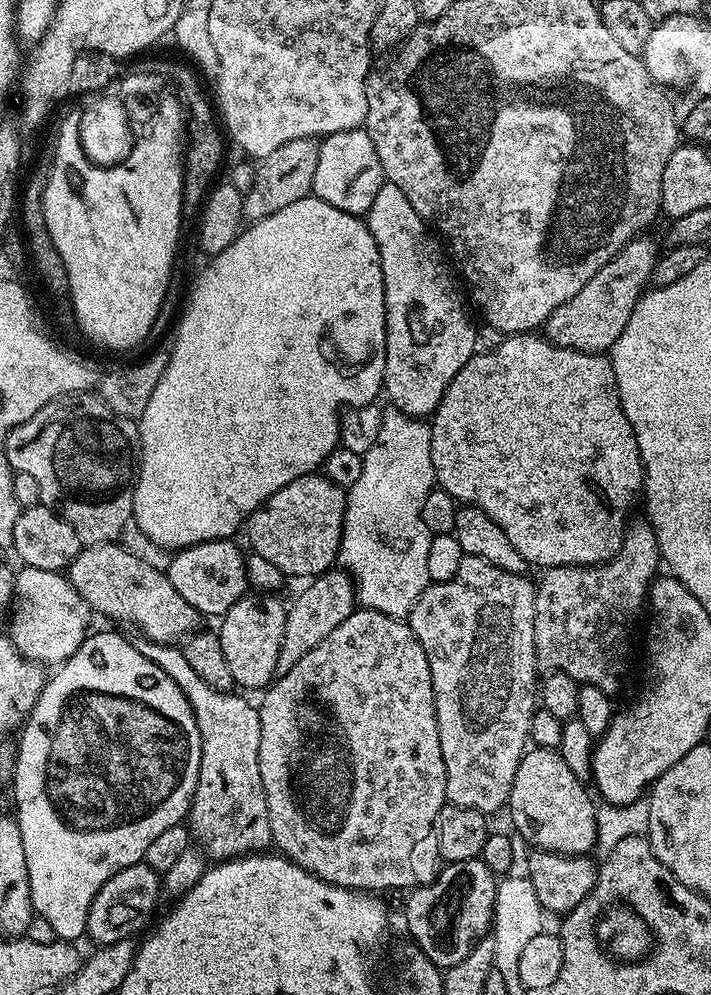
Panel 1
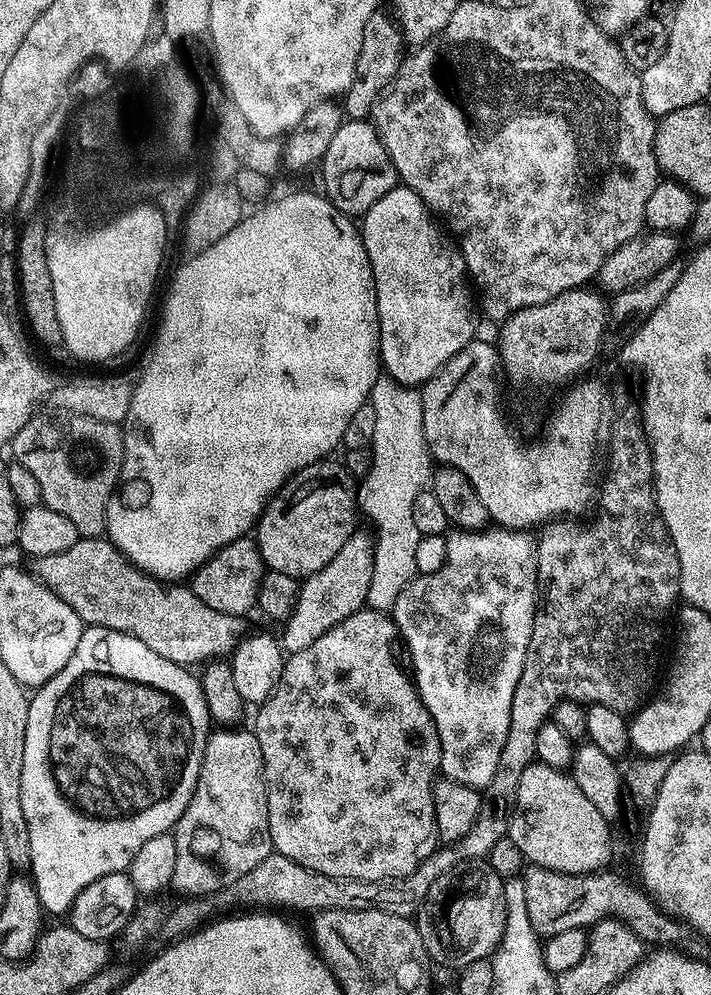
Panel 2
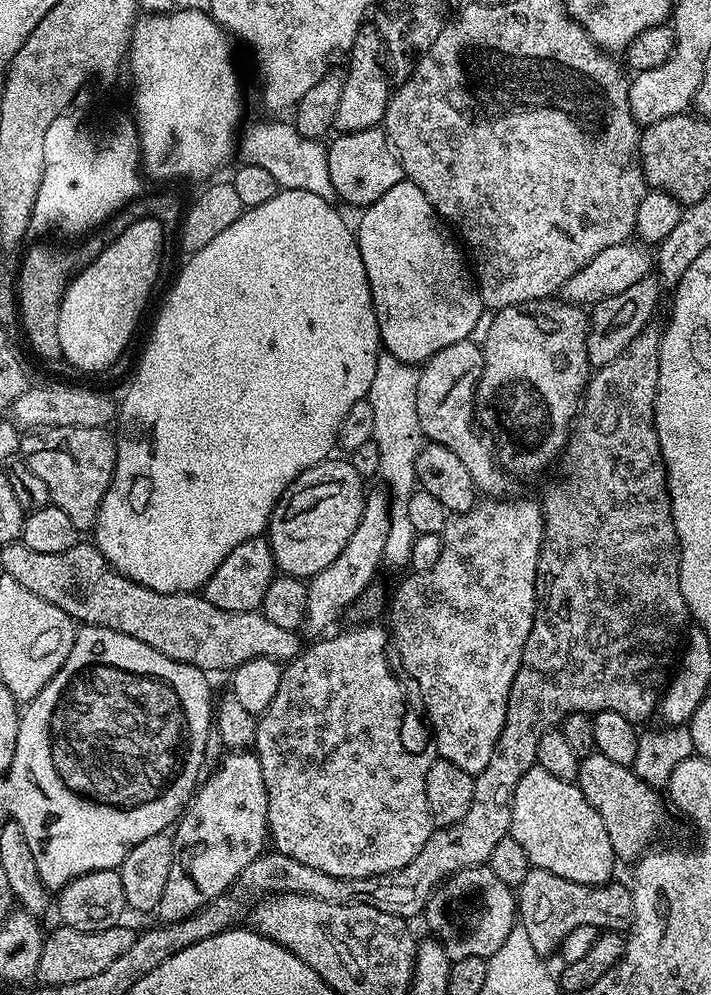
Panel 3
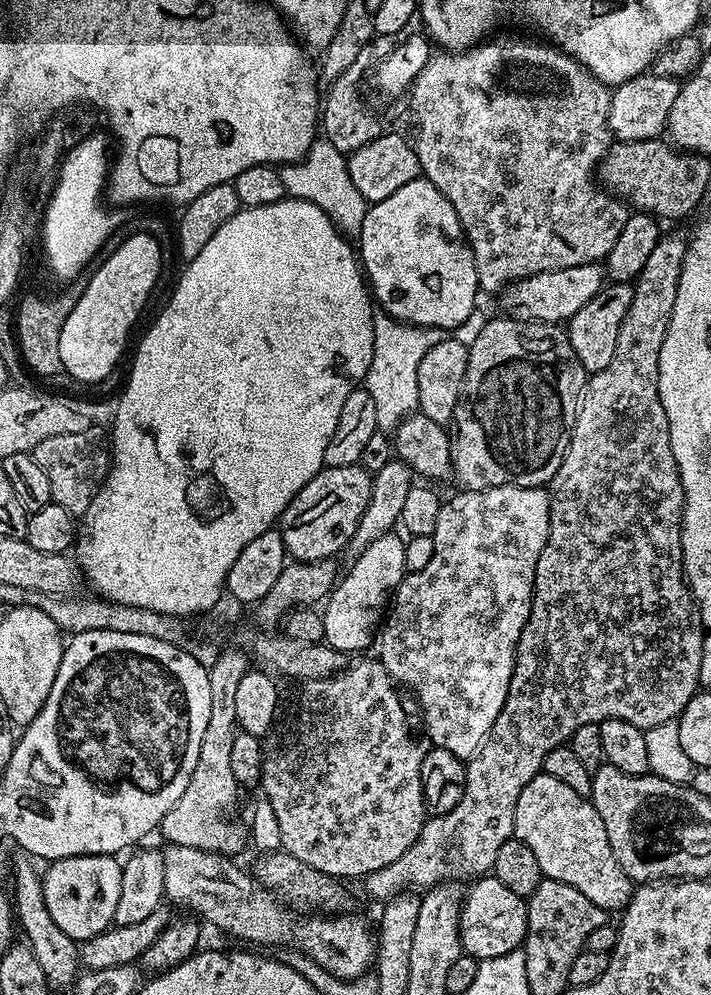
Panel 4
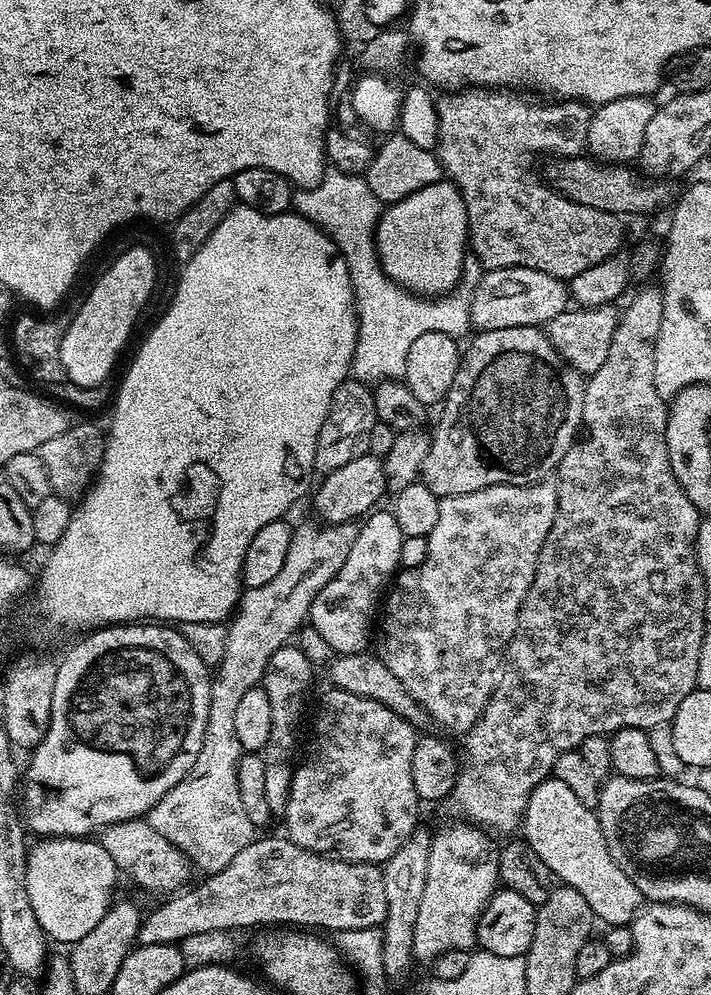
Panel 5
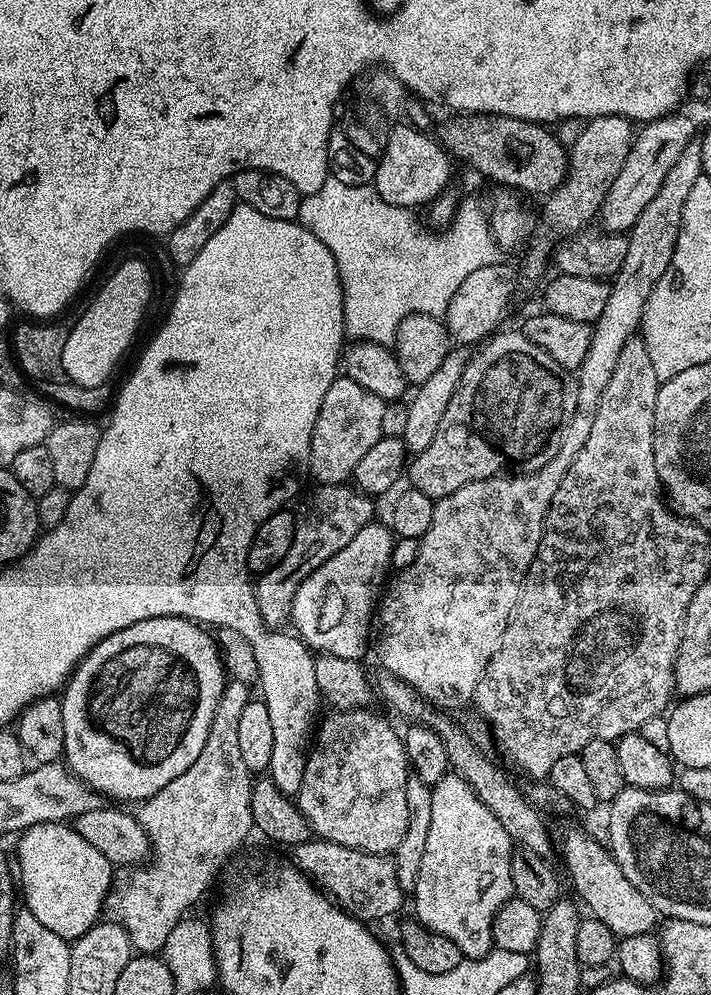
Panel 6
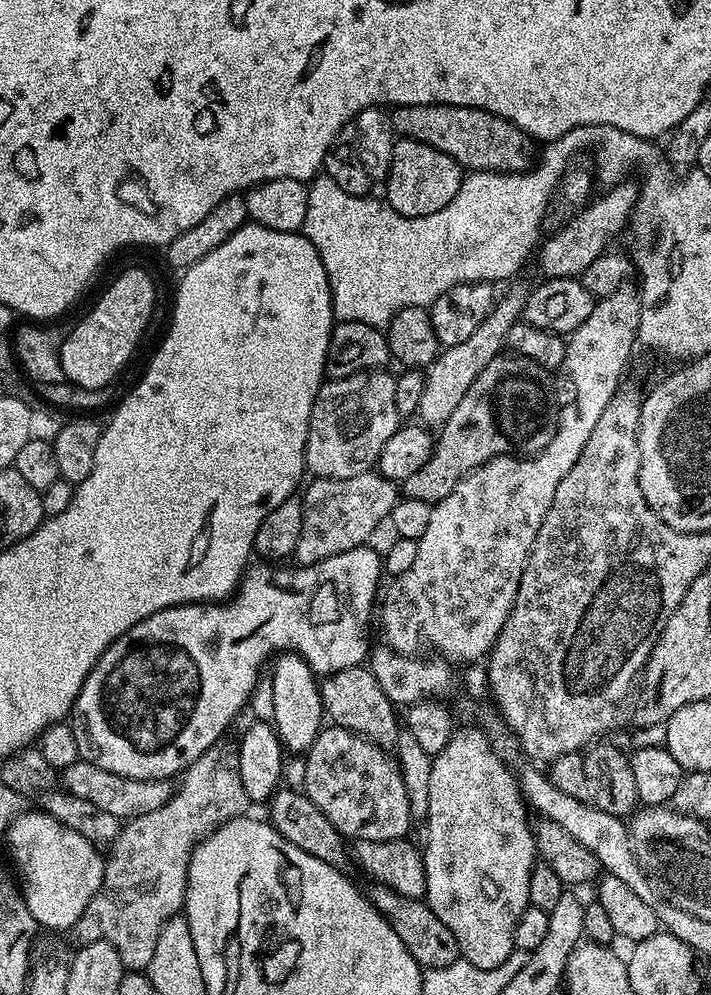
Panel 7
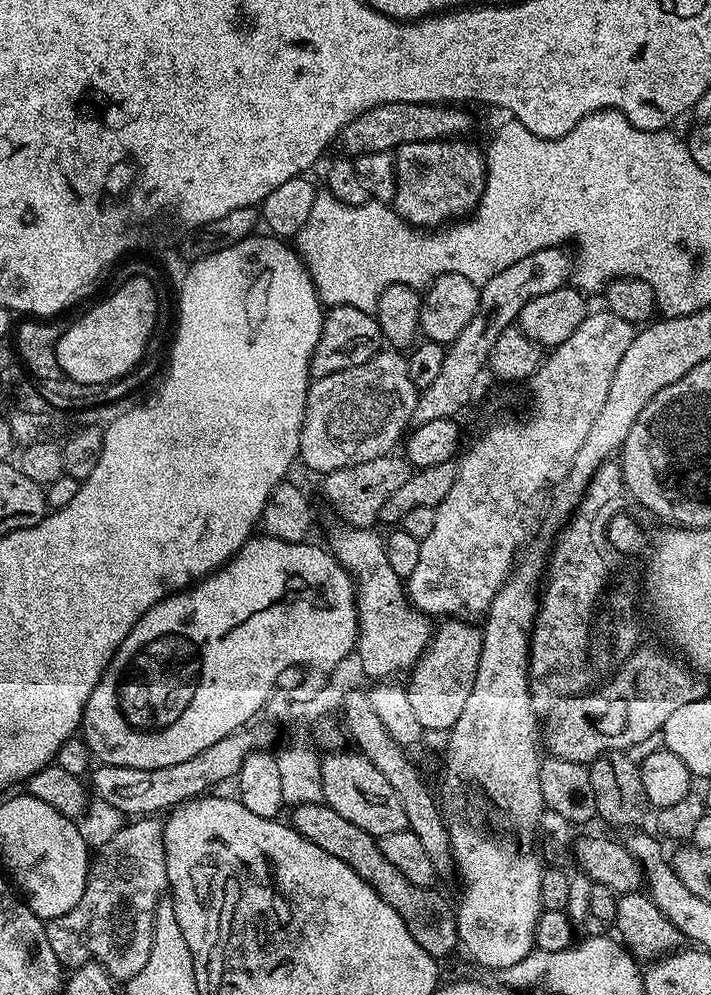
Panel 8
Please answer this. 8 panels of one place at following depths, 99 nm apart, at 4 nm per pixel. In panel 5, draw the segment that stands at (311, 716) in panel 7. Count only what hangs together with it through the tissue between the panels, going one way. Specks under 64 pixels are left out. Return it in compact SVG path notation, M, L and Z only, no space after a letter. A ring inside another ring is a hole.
M285 646L276 651L274 658L268 663L268 671L264 673L262 687L266 698L270 698L270 718L272 719L270 738L262 753L264 758L264 789L266 790L266 798L270 802L277 802L276 800L284 802L288 798L294 771L292 755L296 752L296 731L300 728L300 711L304 708L304 695L307 694L308 687L312 684L312 672L314 672L313 664L306 658L306 654L302 654L302 650L298 646Z

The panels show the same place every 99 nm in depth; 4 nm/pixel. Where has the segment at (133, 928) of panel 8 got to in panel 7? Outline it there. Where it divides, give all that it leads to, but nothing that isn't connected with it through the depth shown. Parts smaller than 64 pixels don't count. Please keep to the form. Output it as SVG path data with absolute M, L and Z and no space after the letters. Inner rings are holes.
M221 742L208 748L197 760L193 762L189 768L185 768L179 777L178 783L175 785L172 797L168 799L164 806L158 806L158 810L150 810L150 814L142 814L138 818L127 821L121 827L120 833L117 834L114 843L107 849L107 859L104 861L104 881L98 890L98 894L94 894L94 898L90 898L90 902L86 906L86 910L82 910L82 918L78 918L74 929L76 935L75 943L77 945L89 944L90 942L98 942L105 940L110 942L110 946L114 946L114 950L118 950L118 958L122 958L125 969L128 970L144 970L147 969L150 958L154 958L154 950L158 946L158 934L162 930L162 926L172 916L181 915L184 906L184 895L188 889L188 863L192 857L192 851L196 849L196 845L200 843L204 837L209 836L218 826L222 826L228 820L234 820L237 816L245 811L244 807L250 804L246 790L242 790L242 774L238 774L238 754L239 747L235 743L227 744Z

